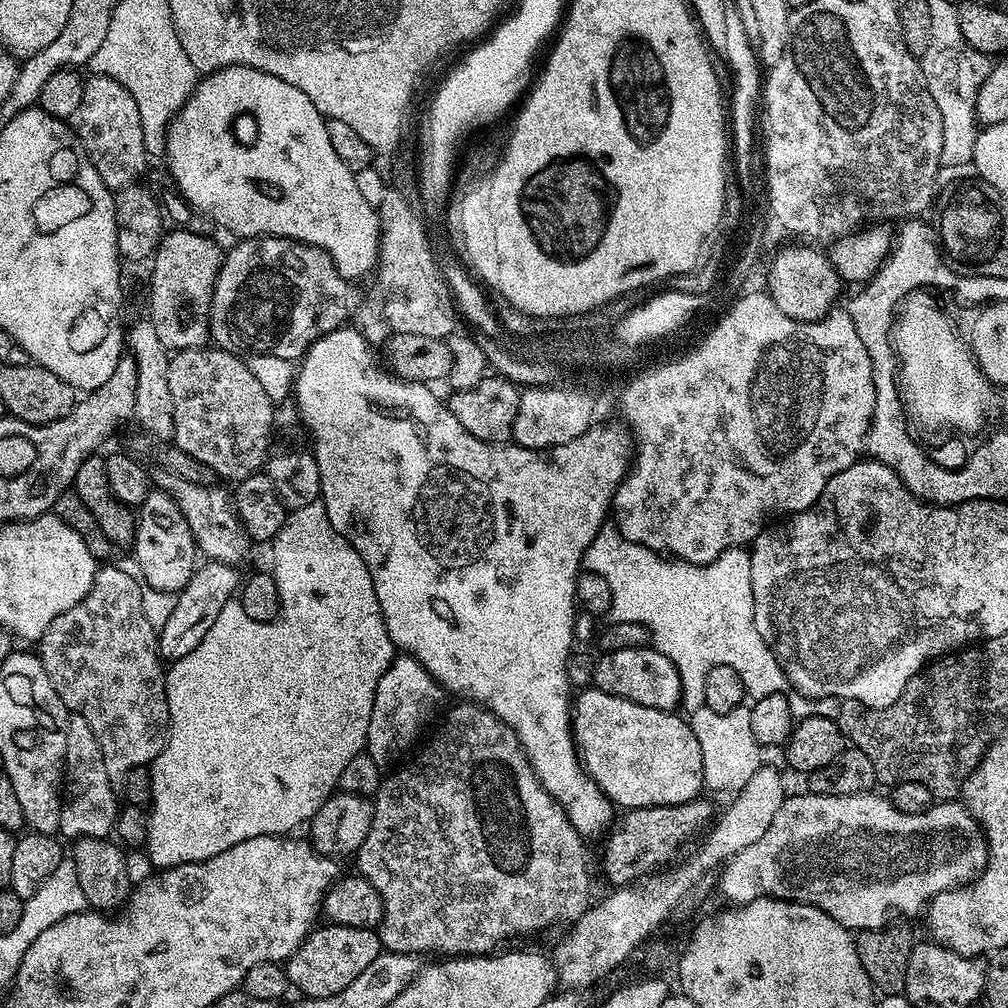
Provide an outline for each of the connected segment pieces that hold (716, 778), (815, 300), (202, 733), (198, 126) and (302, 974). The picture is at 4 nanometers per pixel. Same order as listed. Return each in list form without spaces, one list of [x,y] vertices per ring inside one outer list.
[[[702,706],[691,713],[690,723],[694,738],[698,738],[698,746],[702,746],[704,788],[729,794],[740,792],[762,765],[762,745],[750,731],[750,707],[741,706],[729,712],[715,712]]]
[[[804,242],[797,244],[800,244],[797,248],[784,248],[773,258],[768,268],[766,291],[782,314],[802,322],[814,322],[837,307],[836,299],[840,296],[842,281],[831,259],[816,249],[819,247]]]
[[[320,500],[310,502],[310,506],[302,506],[301,508],[289,511],[284,518],[284,524],[280,528],[279,534],[275,540],[271,541],[272,548],[272,564],[271,574],[276,579],[278,586],[278,598],[280,599],[280,615],[274,620],[255,620],[246,614],[246,610],[242,610],[239,599],[233,598],[227,604],[222,606],[222,614],[218,614],[218,618],[214,618],[214,626],[210,626],[210,630],[206,630],[206,638],[202,638],[202,642],[198,642],[198,646],[194,650],[190,650],[190,654],[186,654],[186,658],[171,661],[170,667],[167,669],[164,678],[164,689],[166,690],[166,698],[168,699],[168,727],[166,729],[166,739],[164,748],[157,754],[155,760],[150,765],[150,783],[152,785],[152,795],[150,797],[150,811],[148,812],[148,839],[146,841],[146,849],[148,848],[148,856],[152,859],[153,869],[163,870],[165,868],[173,868],[179,864],[197,864],[203,860],[208,860],[214,854],[222,854],[222,850],[230,850],[230,846],[238,846],[238,842],[249,840],[250,838],[258,838],[259,836],[283,836],[285,834],[295,833],[299,824],[307,825],[311,821],[312,816],[327,802],[329,796],[333,795],[334,789],[339,785],[340,775],[346,762],[350,762],[350,758],[361,755],[365,751],[368,742],[368,727],[370,726],[370,714],[374,706],[374,690],[378,686],[378,678],[382,678],[382,674],[386,674],[386,670],[394,659],[394,645],[390,634],[384,625],[382,618],[382,610],[378,606],[378,598],[374,594],[374,582],[370,578],[370,570],[366,566],[366,562],[362,562],[362,558],[358,554],[358,550],[354,550],[354,546],[346,537],[338,530],[334,530],[334,526],[330,526],[330,522],[326,518],[326,506]]]
[[[231,64],[228,68],[220,68],[217,72],[205,75],[169,124],[164,156],[168,160],[167,175],[176,183],[184,199],[197,213],[205,212],[218,227],[233,232],[236,238],[279,236],[282,240],[296,240],[299,244],[320,248],[331,256],[337,270],[353,282],[360,282],[371,268],[373,271],[377,267],[380,259],[380,213],[370,206],[370,202],[366,202],[366,198],[362,198],[358,185],[354,183],[356,173],[348,169],[342,158],[338,158],[338,153],[330,143],[328,120],[318,110],[318,106],[314,106],[314,102],[310,102],[310,98],[302,94],[302,90],[298,90],[298,86],[290,86],[290,82],[274,78],[274,74],[266,74],[262,70],[247,68],[241,64]]]
[[[329,923],[323,927],[309,932],[308,937],[286,961],[288,983],[295,991],[297,988],[299,995],[304,998],[326,998],[338,994],[338,990],[346,990],[346,986],[350,986],[350,982],[354,982],[354,978],[358,978],[358,974],[362,974],[362,970],[366,970],[366,966],[370,966],[370,962],[374,962],[374,958],[378,958],[382,951],[379,931]]]

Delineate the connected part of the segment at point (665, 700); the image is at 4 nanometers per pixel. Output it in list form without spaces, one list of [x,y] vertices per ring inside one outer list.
[[[651,646],[603,653],[595,661],[594,684],[618,698],[638,702],[638,706],[650,706],[663,712],[671,712],[681,707],[682,682],[678,678],[678,670],[674,662],[666,658],[666,654]]]

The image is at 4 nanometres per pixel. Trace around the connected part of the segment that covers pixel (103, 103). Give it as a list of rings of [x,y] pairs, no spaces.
[[[92,74],[85,79],[82,102],[74,117],[74,131],[94,170],[98,170],[98,178],[102,178],[110,189],[119,190],[137,183],[144,167],[150,163],[138,102],[134,102],[134,98],[130,98],[130,90],[118,86],[114,78]]]

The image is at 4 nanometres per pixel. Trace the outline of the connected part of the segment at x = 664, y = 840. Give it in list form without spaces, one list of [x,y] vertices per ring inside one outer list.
[[[697,798],[674,806],[634,808],[625,811],[624,817],[621,820],[619,817],[614,831],[607,837],[608,845],[600,856],[600,868],[604,871],[605,878],[612,886],[628,886],[661,869],[660,866],[691,836],[699,837],[713,823],[712,804],[704,799]]]

